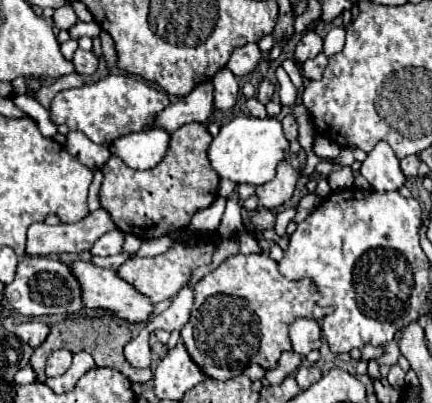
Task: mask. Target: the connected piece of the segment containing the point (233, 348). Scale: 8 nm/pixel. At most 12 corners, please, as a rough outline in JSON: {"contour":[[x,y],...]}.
{"contour":[[259,253],[195,285],[181,329],[209,377],[275,367],[329,311]]}

